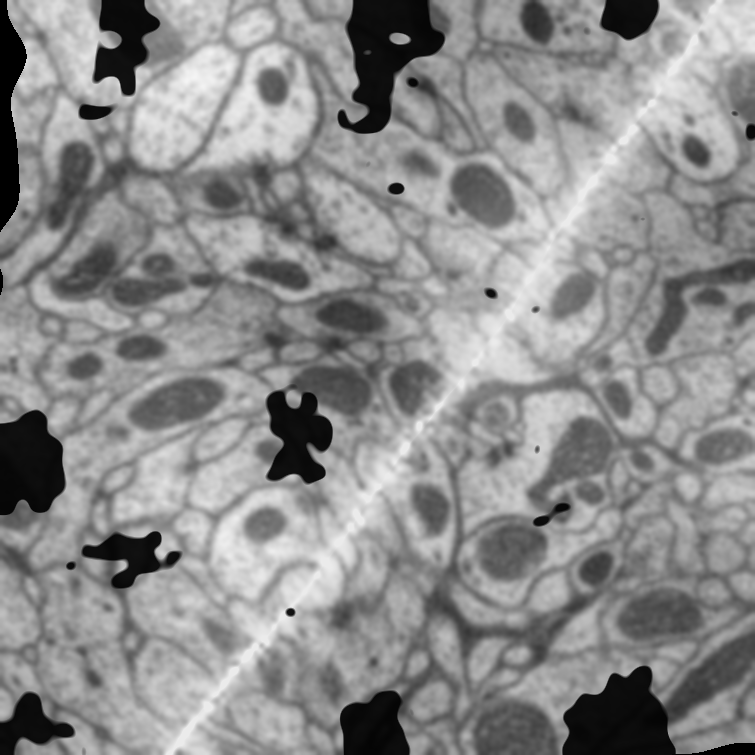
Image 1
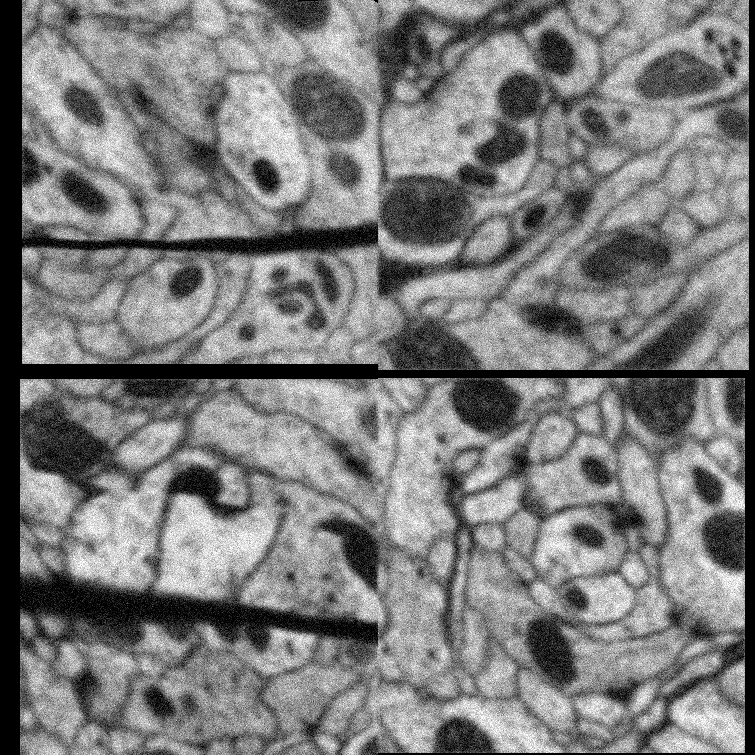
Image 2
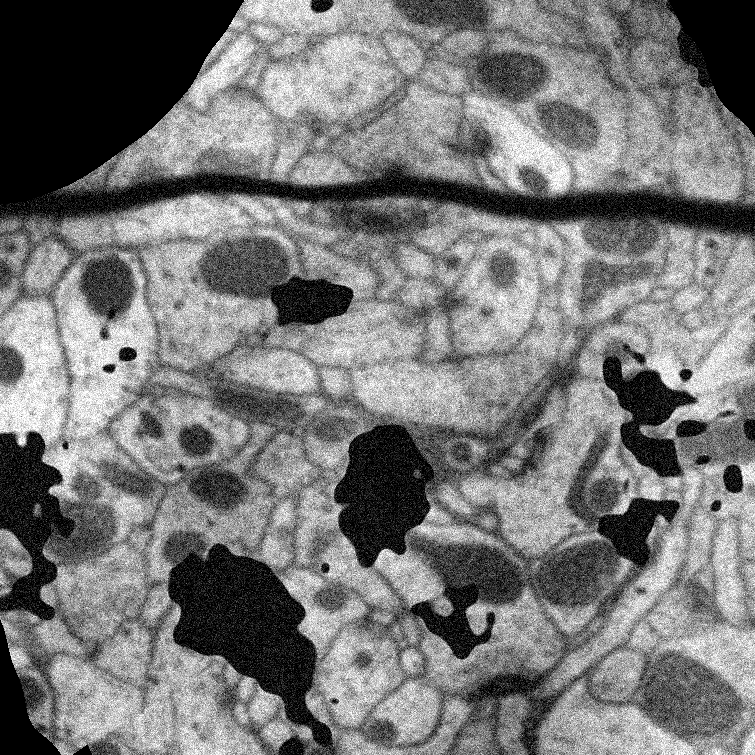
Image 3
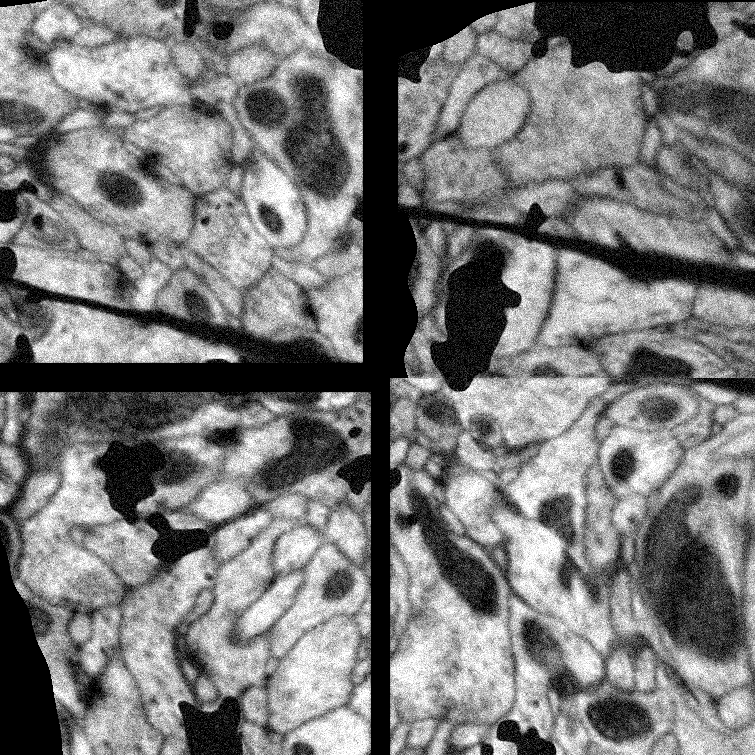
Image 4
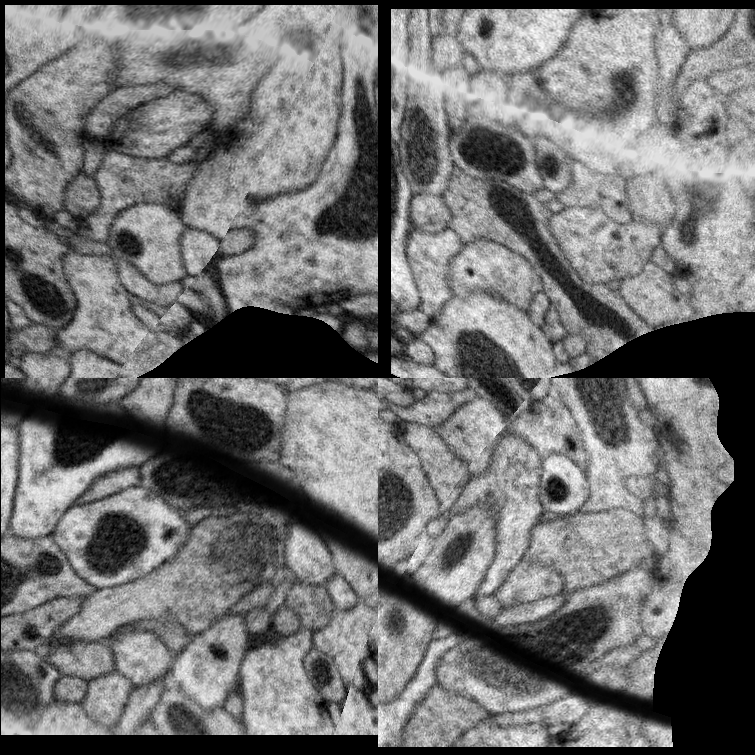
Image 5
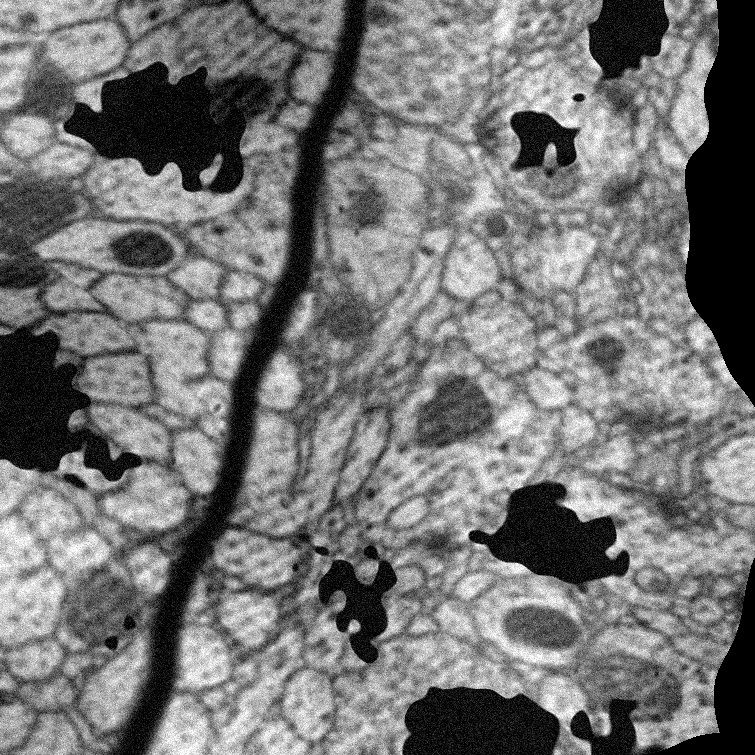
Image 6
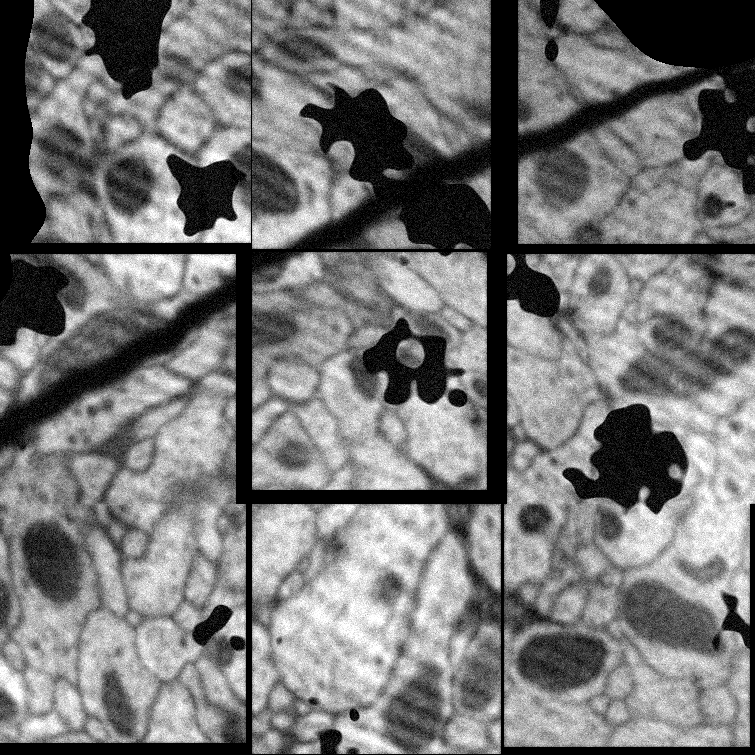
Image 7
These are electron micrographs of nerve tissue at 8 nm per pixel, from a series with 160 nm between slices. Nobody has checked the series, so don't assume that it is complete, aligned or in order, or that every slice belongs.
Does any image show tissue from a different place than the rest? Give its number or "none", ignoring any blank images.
6

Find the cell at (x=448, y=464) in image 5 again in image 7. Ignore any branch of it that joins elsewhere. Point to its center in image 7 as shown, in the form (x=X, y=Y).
(x=628, y=163)

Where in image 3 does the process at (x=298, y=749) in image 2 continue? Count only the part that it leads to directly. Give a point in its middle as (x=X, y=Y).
(x=321, y=517)

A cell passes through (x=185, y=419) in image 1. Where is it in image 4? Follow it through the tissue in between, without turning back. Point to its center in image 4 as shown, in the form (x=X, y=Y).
(x=169, y=703)

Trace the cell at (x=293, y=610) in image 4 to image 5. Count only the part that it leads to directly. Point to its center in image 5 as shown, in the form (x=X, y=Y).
(x=230, y=56)

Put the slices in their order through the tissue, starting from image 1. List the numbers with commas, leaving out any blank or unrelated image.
1, 2, 3, 4, 7, 5

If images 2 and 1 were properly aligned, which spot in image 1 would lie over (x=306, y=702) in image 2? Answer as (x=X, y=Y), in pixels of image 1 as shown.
(x=350, y=324)

